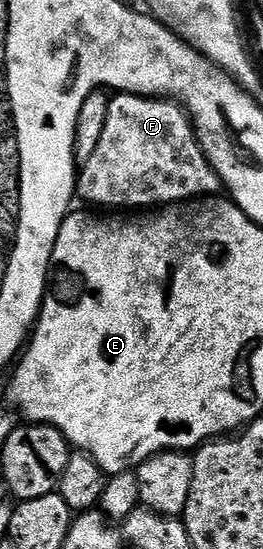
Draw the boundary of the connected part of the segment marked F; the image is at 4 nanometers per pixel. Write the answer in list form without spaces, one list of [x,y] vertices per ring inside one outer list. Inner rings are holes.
[[[112,95],[97,148],[77,172],[78,199],[96,204],[99,210],[155,210],[168,204],[214,196],[220,188],[219,175],[205,158],[182,104],[154,96]]]

